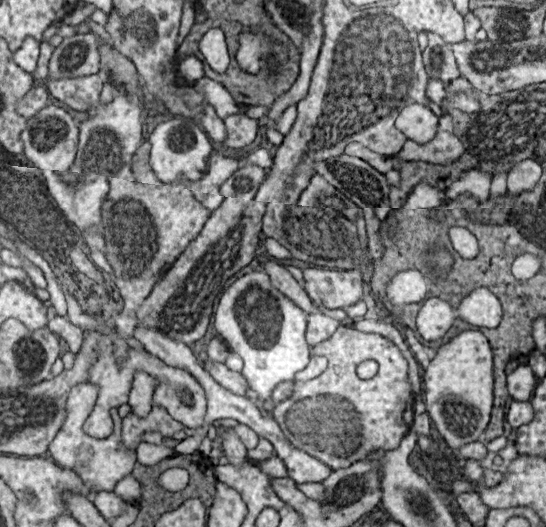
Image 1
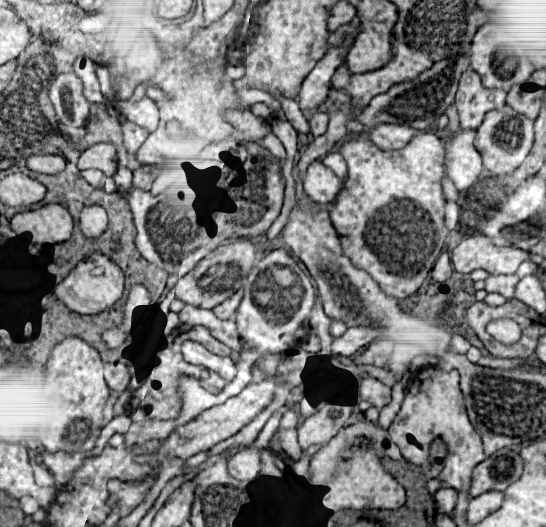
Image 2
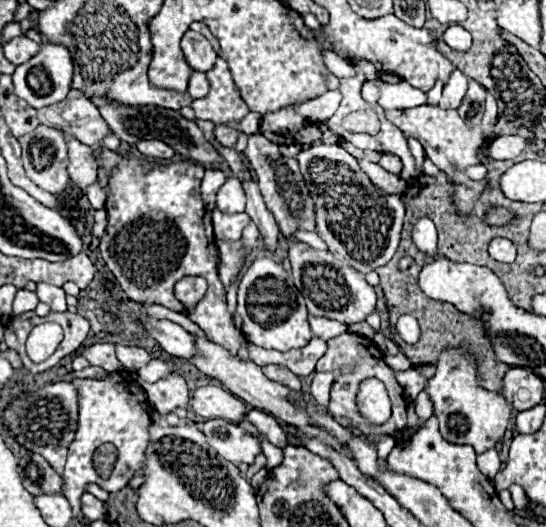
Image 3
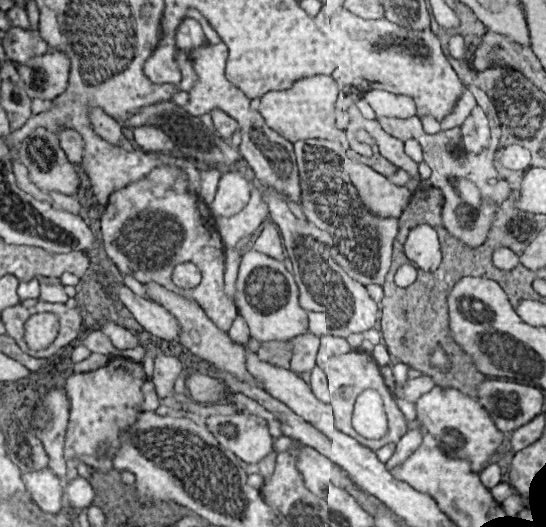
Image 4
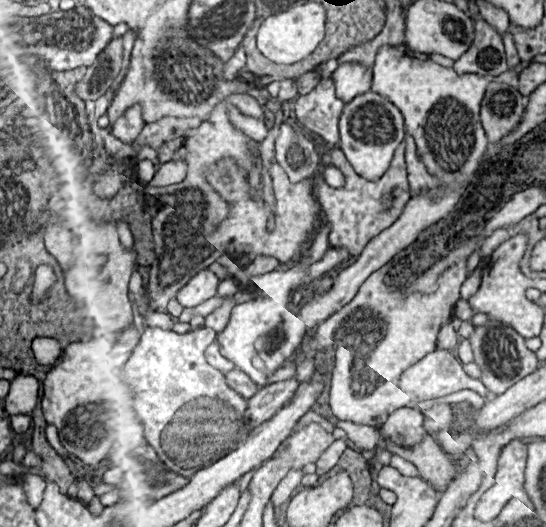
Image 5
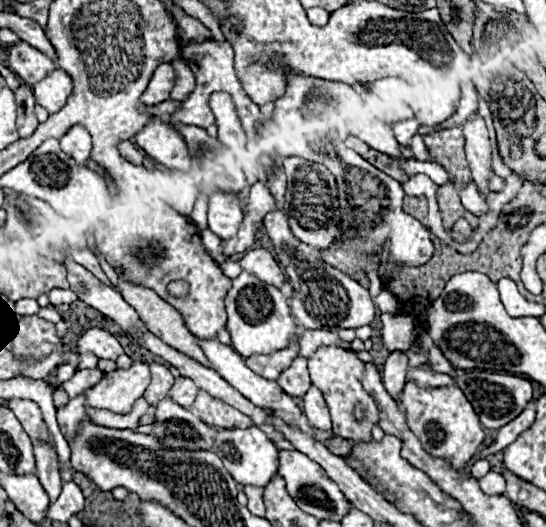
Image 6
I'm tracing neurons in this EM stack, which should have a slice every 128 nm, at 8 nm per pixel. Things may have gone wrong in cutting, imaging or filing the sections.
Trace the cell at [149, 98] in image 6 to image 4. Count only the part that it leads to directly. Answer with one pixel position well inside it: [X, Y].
[270, 41]

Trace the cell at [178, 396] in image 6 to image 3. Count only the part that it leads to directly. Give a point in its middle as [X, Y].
[212, 402]

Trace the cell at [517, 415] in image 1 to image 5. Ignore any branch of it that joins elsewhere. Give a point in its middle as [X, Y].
[21, 423]

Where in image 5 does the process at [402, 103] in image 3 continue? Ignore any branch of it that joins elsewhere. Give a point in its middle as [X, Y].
[127, 128]

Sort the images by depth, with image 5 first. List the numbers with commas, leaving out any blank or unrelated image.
5, 1, 2, 3, 4, 6

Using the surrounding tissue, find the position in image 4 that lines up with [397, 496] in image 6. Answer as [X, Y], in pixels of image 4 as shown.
[406, 504]

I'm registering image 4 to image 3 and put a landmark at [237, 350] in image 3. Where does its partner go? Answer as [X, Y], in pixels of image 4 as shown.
[236, 339]

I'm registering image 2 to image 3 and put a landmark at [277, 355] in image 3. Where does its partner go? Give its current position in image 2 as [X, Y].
[271, 344]

